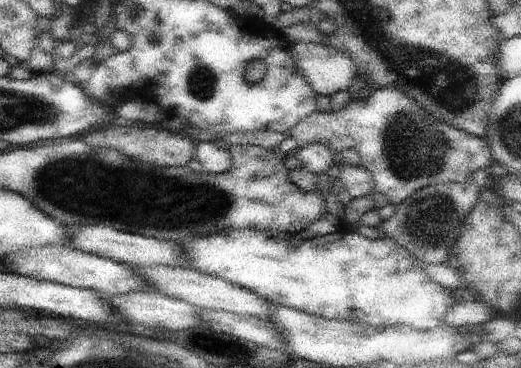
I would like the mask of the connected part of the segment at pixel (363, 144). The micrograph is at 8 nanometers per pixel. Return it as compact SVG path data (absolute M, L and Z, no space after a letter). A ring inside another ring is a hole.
M395 87L375 89L367 100L349 102L334 113L317 111L310 114L286 134L269 134L269 142L277 146L285 136L294 137L301 147L323 143L333 153L355 148L361 158L360 166L372 174L375 191L387 196L395 207L423 187L435 183L465 182L476 170L488 169L495 162L484 138L435 118Z

